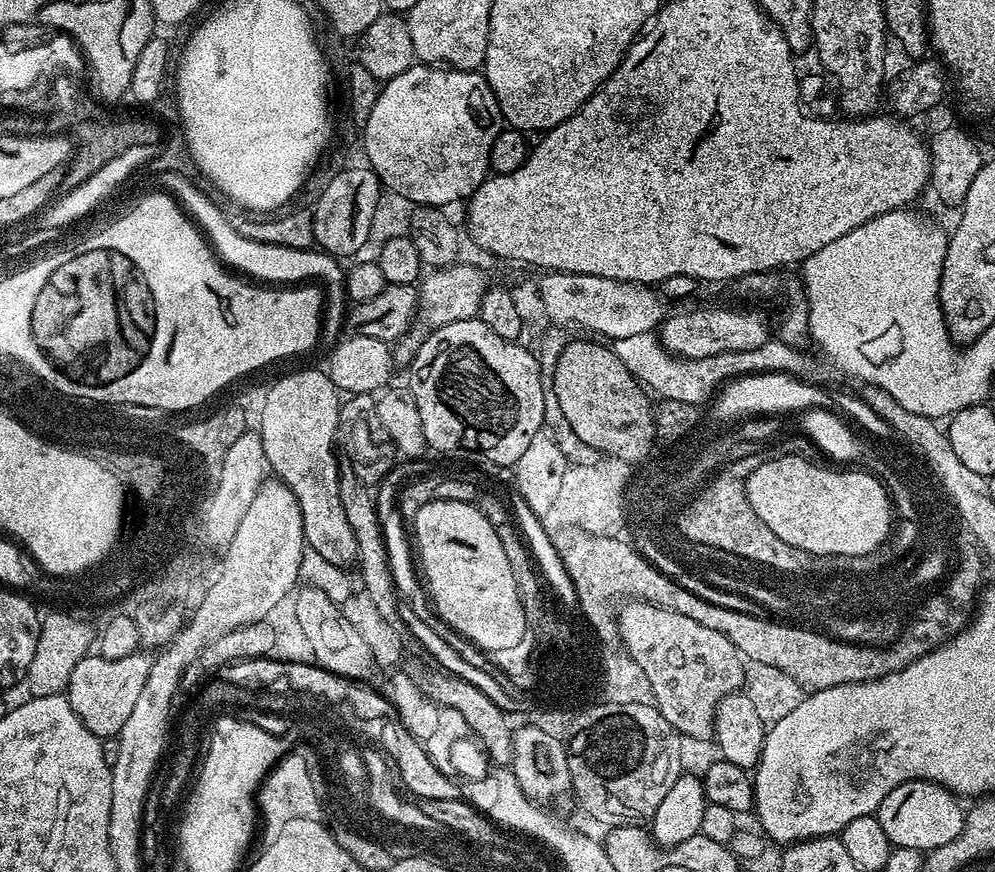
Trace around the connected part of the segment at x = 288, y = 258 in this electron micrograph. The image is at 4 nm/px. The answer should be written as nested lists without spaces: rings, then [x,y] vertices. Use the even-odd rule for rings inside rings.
[[[165,172],[164,187],[179,201],[185,213],[195,221],[209,245],[214,249],[215,255],[225,265],[233,269],[241,268],[241,270],[236,270],[243,273],[245,277],[255,278],[260,282],[271,282],[276,286],[292,286],[297,282],[315,282],[322,289],[322,296],[326,301],[326,323],[322,328],[322,340],[323,343],[328,343],[328,346],[335,345],[341,335],[346,315],[346,272],[343,267],[340,269],[341,261],[337,257],[329,256],[327,252],[312,248],[287,248],[263,244],[238,234],[236,224],[228,221],[220,213],[219,206],[206,193],[199,192],[190,180],[187,175]],[[312,280],[317,280],[317,282]]]

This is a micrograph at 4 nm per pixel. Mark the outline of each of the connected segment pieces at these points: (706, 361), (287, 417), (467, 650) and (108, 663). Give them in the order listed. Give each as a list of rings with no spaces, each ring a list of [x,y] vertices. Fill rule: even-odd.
[[[647,332],[615,341],[614,351],[618,354],[622,366],[626,366],[626,370],[630,370],[630,374],[636,377],[645,389],[653,393],[656,391],[661,401],[673,400],[693,406],[699,406],[703,400],[703,404],[711,401],[725,385],[740,377],[757,372],[795,373],[798,370],[796,368],[804,364],[804,356],[800,350],[779,338],[769,338],[758,350],[734,350],[706,358],[685,358],[673,356],[664,347],[659,335]]]
[[[316,368],[300,370],[288,374],[276,381],[268,390],[260,410],[258,431],[263,442],[266,463],[273,475],[283,481],[294,494],[303,516],[304,542],[313,548],[334,566],[347,569],[357,563],[357,551],[354,530],[350,528],[349,519],[339,498],[339,480],[341,469],[336,469],[336,452],[332,443],[337,443],[342,393],[334,386],[327,371]]]
[[[421,458],[419,460],[403,460],[397,462],[397,464],[392,466],[391,470],[389,470],[388,473],[377,483],[376,490],[378,490],[378,492],[377,494],[374,494],[374,501],[379,522],[382,525],[386,566],[393,581],[393,587],[398,592],[401,591],[403,593],[402,596],[408,603],[410,603],[417,616],[421,618],[421,620],[424,620],[433,632],[442,637],[445,642],[450,644],[450,646],[454,648],[458,654],[460,654],[460,657],[467,661],[471,666],[484,670],[490,670],[492,664],[488,662],[489,657],[487,656],[487,653],[484,652],[483,649],[479,649],[475,644],[472,644],[468,640],[464,639],[463,636],[460,636],[456,631],[449,627],[449,625],[437,615],[435,609],[431,607],[431,601],[429,600],[427,591],[421,584],[418,575],[409,535],[408,538],[406,536],[404,520],[397,506],[398,491],[400,491],[409,482],[410,478],[426,474],[431,470],[432,466],[427,460],[428,459],[426,458]]]
[[[137,650],[117,660],[108,660],[99,654],[84,656],[82,662],[74,666],[74,674],[70,674],[66,689],[74,714],[82,718],[82,722],[95,736],[119,737],[122,726],[126,726],[126,718],[130,718],[138,702],[138,694],[142,694],[142,686],[146,686],[146,678],[150,678],[152,662],[153,657],[144,650]]]

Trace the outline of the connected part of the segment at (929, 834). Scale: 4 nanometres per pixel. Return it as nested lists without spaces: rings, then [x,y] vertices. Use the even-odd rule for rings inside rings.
[[[907,780],[894,786],[894,790],[875,805],[874,815],[893,848],[910,846],[910,850],[927,854],[938,846],[946,846],[946,842],[954,842],[954,838],[962,834],[966,808],[959,803],[963,804],[956,793],[941,784],[929,780]]]

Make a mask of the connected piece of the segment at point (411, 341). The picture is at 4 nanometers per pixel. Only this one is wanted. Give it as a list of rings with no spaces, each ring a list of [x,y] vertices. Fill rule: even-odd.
[[[455,262],[448,267],[429,271],[419,281],[416,319],[413,320],[412,327],[394,344],[394,360],[397,365],[407,366],[411,364],[412,357],[415,356],[420,348],[420,343],[426,339],[429,332],[438,330],[450,322],[473,319],[479,313],[480,303],[484,292],[490,287],[490,281],[484,277],[482,269],[475,268],[472,264],[462,263]]]

